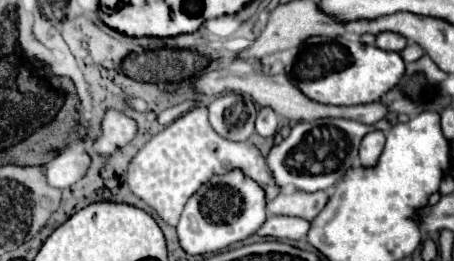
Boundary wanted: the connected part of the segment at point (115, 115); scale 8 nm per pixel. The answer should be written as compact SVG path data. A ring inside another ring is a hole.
M108 109L102 117L102 125L100 125L100 137L94 139L92 149L102 155L102 157L110 157L114 151L126 147L138 133L138 123L124 115L122 111L116 109Z

